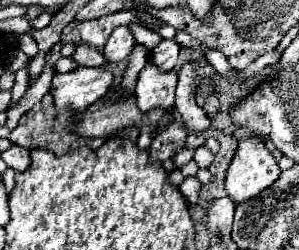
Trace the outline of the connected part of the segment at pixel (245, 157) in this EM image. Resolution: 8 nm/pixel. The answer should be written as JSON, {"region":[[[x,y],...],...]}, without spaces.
{"region":[[[259,136],[241,138],[225,178],[227,196],[235,204],[251,200],[269,188],[279,178],[279,174],[281,170],[273,154],[265,148]]]}

